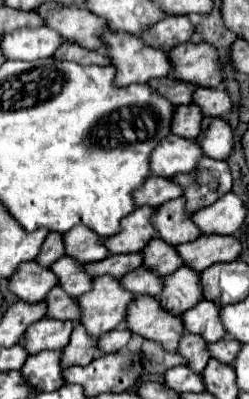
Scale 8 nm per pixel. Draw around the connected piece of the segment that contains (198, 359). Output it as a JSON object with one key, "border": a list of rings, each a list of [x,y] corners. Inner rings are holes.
{"border":[[[186,333],[186,337],[180,339],[176,351],[186,359],[186,367],[190,367],[194,373],[202,373],[210,359],[210,353],[206,353],[206,341],[192,333]]]}

